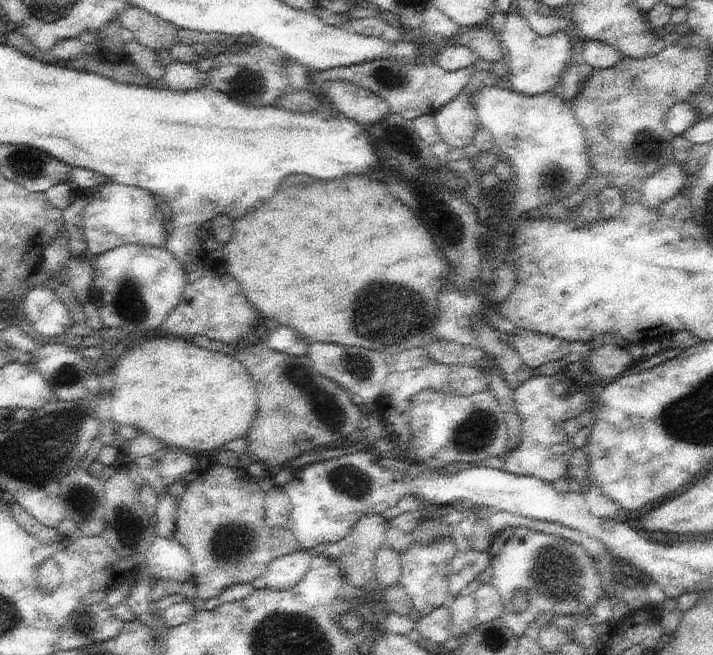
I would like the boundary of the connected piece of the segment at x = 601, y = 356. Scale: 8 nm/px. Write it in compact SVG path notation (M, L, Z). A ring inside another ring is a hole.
M605 343L593 350L585 360L588 370L592 370L592 374L602 378L621 377L634 362L626 347Z

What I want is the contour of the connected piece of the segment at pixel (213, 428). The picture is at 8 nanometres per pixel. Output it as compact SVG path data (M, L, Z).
M156 336L156 338L148 338L142 343L138 344L130 350L119 350L111 355L113 367L111 368L114 373L114 387L110 390L112 400L110 400L110 410L114 422L120 426L131 426L137 431L147 432L152 434L154 438L158 438L160 442L166 443L168 448L181 449L185 452L197 452L200 454L207 454L214 448L220 448L227 442L232 442L240 436L245 437L249 433L250 426L254 424L254 418L258 412L258 393L253 378L250 376L248 369L239 361L235 356L226 355L220 351L201 348L200 345L195 344L194 341L188 338L176 338L174 336Z

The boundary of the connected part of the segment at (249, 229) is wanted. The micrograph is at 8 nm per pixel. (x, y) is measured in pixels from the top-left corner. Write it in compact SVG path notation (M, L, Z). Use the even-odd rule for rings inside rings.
M310 176L286 178L282 181L280 190L268 202L264 202L254 212L234 221L234 234L224 244L222 250L224 272L236 278L242 288L242 294L256 306L262 317L272 318L280 325L289 326L308 341L362 347L378 351L387 358L414 348L414 342L418 342L418 347L434 342L435 338L432 338L431 332L434 320L438 318L438 294L446 284L450 263L444 251L435 242L435 238L432 238L430 232L424 228L422 221L416 218L416 215L410 212L396 196L392 196L386 190L386 184L374 182L372 178L346 176L334 182L312 182L312 184L310 180L312 180Z

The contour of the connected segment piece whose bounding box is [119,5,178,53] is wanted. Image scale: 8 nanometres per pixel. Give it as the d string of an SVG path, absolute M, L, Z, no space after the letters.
M131 5L126 12L122 12L119 22L133 32L134 40L156 53L170 50L178 43L178 30L174 23L170 24L138 6Z

